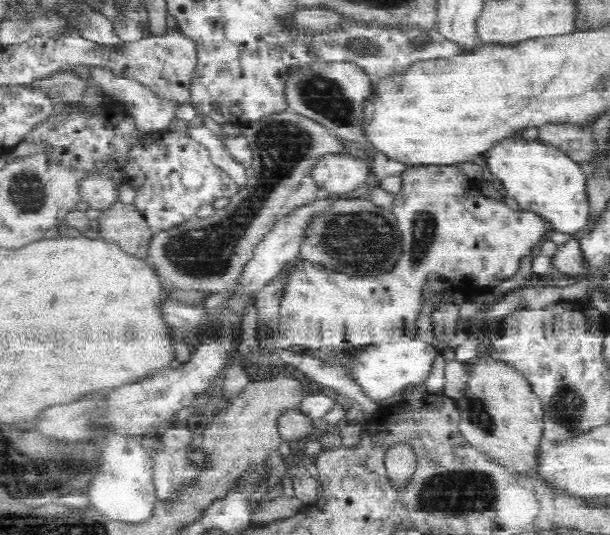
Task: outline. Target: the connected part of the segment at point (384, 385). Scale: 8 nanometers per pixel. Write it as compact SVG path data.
M417 338L365 347L352 358L352 360L356 360L352 364L355 379L359 381L359 385L363 387L363 391L367 395L382 405L381 400L403 392L408 386L416 385L418 382L425 383L433 368L433 362L441 354L441 351L442 349L435 347L433 343L428 344Z

